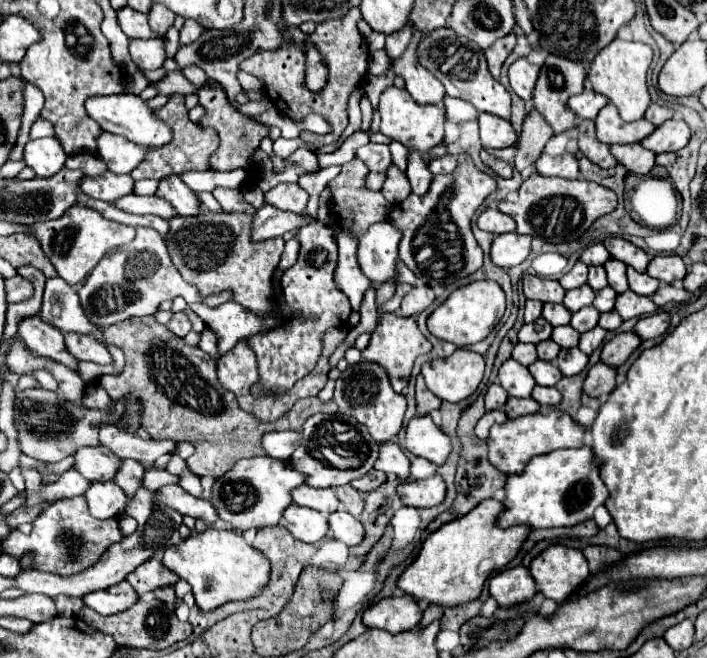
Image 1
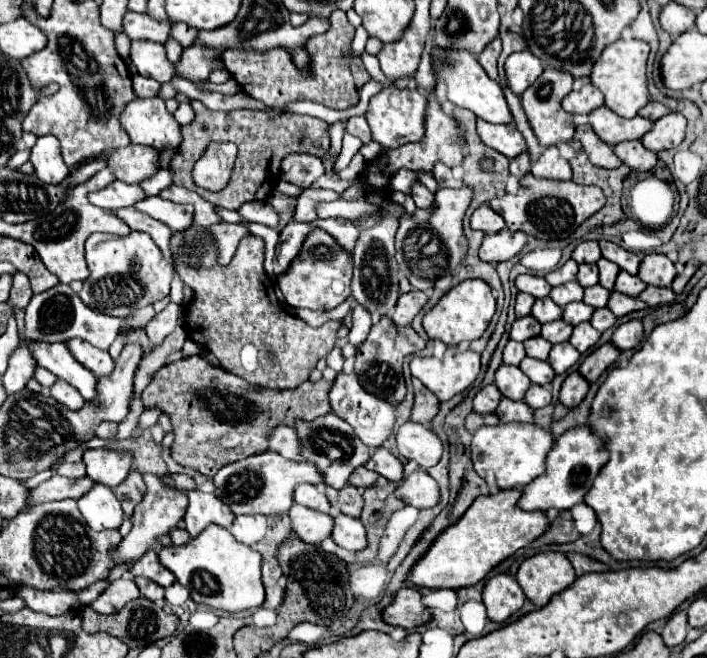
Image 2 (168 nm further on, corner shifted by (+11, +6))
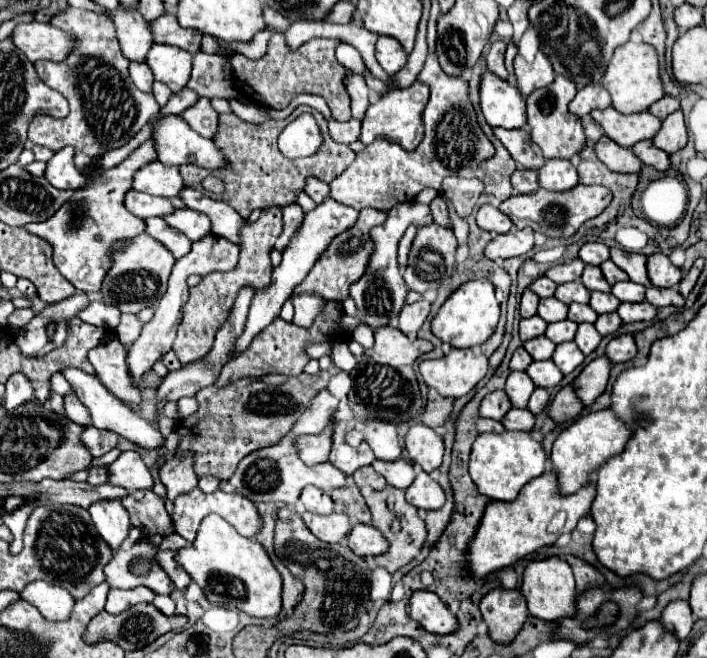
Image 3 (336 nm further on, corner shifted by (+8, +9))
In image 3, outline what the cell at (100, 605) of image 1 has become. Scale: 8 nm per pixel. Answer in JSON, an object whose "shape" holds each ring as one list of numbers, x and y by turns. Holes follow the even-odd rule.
{"shape":[[144,586,132,588,132,590,110,590,108,600,106,600,106,612,120,614,128,606,134,606,138,602,152,602,152,600,154,600,152,590,148,590]]}

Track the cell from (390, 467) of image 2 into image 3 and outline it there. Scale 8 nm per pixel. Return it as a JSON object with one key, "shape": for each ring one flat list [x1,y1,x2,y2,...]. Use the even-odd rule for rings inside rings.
{"shape":[[402,458,392,460,392,462,374,460,372,462,372,468,378,474,382,474,390,486,398,486,402,490,406,490,414,482,414,478,416,478,416,472,414,472,412,464,406,462,406,460,402,460]]}

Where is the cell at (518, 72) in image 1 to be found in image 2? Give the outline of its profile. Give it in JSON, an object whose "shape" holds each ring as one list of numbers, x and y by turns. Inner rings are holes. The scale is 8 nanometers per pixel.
{"shape":[[531,51,513,53,505,61,507,83,509,83,511,91,517,95,521,95,529,85,533,85,533,81,537,81,537,77,541,77,541,73,543,73,543,65,537,57,533,57]]}

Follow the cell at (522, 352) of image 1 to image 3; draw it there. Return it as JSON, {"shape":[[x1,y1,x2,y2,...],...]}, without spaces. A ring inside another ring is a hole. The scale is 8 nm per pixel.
{"shape":[[520,346,520,348,516,348,516,352,512,354,510,370,526,370,530,362,532,362,532,356,530,356,530,354]]}

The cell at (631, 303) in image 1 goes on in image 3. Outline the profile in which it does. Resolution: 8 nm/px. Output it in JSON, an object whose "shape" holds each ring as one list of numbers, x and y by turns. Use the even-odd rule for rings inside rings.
{"shape":[[622,302,616,310,624,322,652,320,656,316,656,308,648,302]]}

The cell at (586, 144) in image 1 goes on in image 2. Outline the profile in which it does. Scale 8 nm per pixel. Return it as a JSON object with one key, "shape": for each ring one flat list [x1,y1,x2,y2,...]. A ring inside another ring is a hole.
{"shape":[[579,125,575,131,575,137,581,141,581,145,593,165,605,167,605,169,617,169,621,165,621,161,613,153,613,147,603,143,597,137,597,133,591,129,591,125]]}

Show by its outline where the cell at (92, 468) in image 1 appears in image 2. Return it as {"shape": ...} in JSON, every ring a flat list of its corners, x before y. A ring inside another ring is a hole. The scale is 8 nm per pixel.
{"shape":[[89,449,83,455,87,465,87,475,101,485,109,485,115,489,125,481,125,477,135,469,133,455,129,451,113,451,113,449]]}

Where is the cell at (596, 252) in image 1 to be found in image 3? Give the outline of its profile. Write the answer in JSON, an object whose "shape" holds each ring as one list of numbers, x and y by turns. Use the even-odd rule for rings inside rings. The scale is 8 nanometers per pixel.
{"shape":[[588,242,580,248,580,258,586,264,600,266,604,260,610,258,610,252,608,252,608,246,602,244,602,242]]}

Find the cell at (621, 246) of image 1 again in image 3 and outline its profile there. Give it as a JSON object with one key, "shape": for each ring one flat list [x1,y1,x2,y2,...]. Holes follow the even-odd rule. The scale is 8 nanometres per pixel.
{"shape":[[610,248,610,258,616,266,620,266,632,282,650,286,648,282,648,274,646,274,646,256,644,254,632,254,632,252,624,252,620,248]]}

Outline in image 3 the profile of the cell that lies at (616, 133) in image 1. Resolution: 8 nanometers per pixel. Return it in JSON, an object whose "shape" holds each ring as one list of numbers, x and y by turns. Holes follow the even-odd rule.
{"shape":[[612,106,604,110,592,110,590,114,604,128,606,136,616,140,624,148,634,146,634,142,654,138,654,134,660,130,660,124,662,124,650,112,626,116,626,114,616,112]]}

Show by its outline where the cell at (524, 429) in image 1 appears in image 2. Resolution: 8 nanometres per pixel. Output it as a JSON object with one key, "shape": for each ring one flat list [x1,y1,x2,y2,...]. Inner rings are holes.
{"shape":[[499,423,497,427,481,427,473,433,471,459,479,477,493,475,499,489,523,487,545,473,545,457,553,445,553,435,535,423]]}

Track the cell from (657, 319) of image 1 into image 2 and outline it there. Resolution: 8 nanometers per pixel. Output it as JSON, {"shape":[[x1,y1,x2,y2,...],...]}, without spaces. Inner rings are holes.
{"shape":[[633,319,633,321,627,321,627,323,617,327,617,331,613,333,611,343,619,351,627,351,627,349,633,349,635,345,639,345,641,339,643,339,643,323]]}

